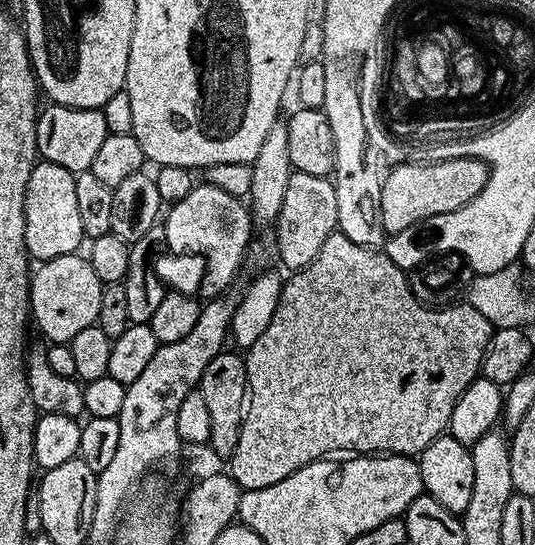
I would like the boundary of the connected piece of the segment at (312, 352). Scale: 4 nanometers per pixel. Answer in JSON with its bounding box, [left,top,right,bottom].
[228,231,492,491]

